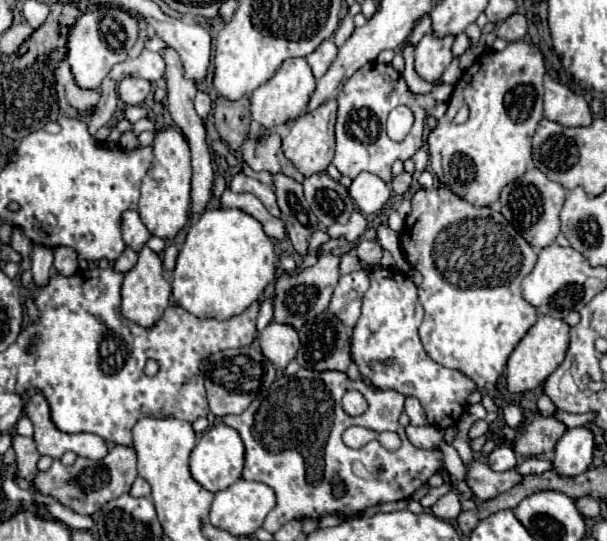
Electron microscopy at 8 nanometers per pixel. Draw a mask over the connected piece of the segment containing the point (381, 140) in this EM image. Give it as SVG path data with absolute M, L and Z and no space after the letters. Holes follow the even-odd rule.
M368 63L360 67L344 85L344 89L338 95L338 119L336 119L336 155L334 165L342 175L348 175L350 179L356 179L362 171L374 173L386 183L392 181L390 169L394 161L406 161L410 159L424 143L422 131L426 121L426 109L448 101L452 95L452 85L440 85L434 87L430 95L412 95L402 75L392 67L384 63ZM406 105L414 113L414 125L410 133L404 137L404 141L396 143L386 135L386 119L388 113L398 107Z

